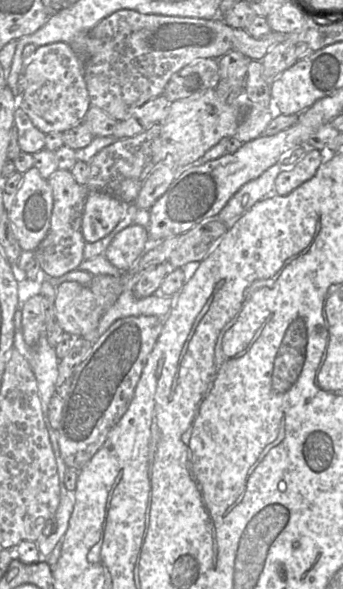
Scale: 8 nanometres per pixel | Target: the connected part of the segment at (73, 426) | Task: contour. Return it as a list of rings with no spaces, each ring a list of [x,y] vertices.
[[[129,316],[126,318],[121,318],[116,320],[92,345],[89,354],[82,361],[82,363],[78,366],[73,382],[71,384],[71,388],[69,389],[69,393],[65,399],[63,399],[63,417],[60,427],[58,429],[58,446],[60,450],[61,457],[65,464],[68,466],[68,469],[81,470],[97,453],[97,451],[104,444],[109,432],[113,429],[113,427],[120,421],[122,416],[127,411],[134,393],[136,386],[141,377],[144,366],[147,362],[149,355],[151,354],[163,328],[164,319],[159,318],[157,316]]]

